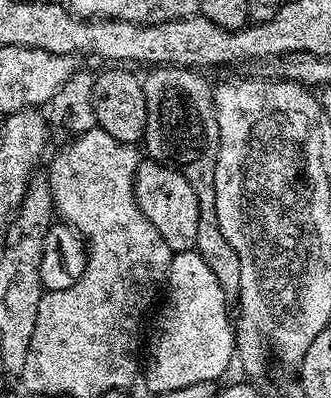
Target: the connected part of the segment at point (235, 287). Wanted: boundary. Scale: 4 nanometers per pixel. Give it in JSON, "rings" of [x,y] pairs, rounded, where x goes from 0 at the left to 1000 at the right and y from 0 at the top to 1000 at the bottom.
{"rings":[[[465,166],[450,173],[444,191],[426,193],[429,224],[435,226],[435,246],[447,266],[447,307],[441,309],[441,339],[435,344],[435,364],[441,362],[438,389],[456,402],[468,402],[477,412],[492,412],[511,422],[529,422],[544,437],[556,437],[556,447],[568,447],[568,467],[580,467],[580,480],[592,487],[592,508],[604,518],[604,558],[592,565],[592,628],[604,638],[604,648],[616,648],[628,678],[640,678],[640,688],[653,688],[653,709],[665,709],[665,729],[677,729],[677,739],[689,749],[716,746],[725,729],[725,646],[713,638],[713,628],[701,628],[701,608],[689,608],[689,598],[677,598],[677,588],[665,580],[665,555],[653,550],[653,397],[659,394],[659,309],[653,307],[653,276],[647,274],[647,221],[616,193],[607,178],[589,176],[574,166]]]}

